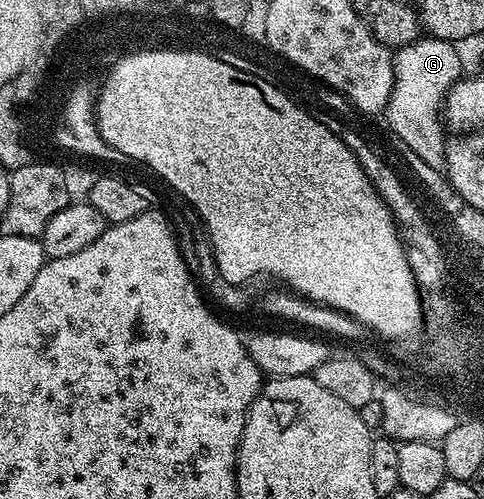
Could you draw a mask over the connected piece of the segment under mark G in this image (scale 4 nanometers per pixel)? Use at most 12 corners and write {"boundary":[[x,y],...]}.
{"boundary":[[421,37],[394,54],[385,118],[435,173],[445,171],[454,42]]}

